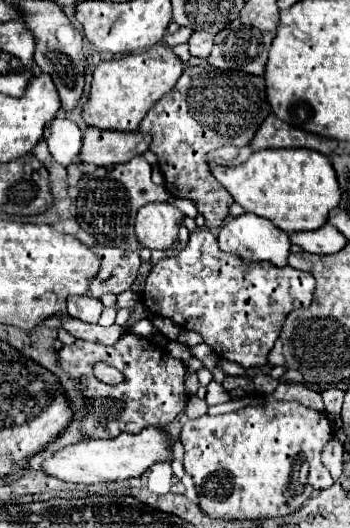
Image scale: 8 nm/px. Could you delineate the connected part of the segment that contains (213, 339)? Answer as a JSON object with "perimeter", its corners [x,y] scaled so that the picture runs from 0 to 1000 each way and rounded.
{"perimeter":[[[569,430],[546,441],[534,468],[506,487],[460,491],[431,509],[409,540],[403,570],[431,593],[489,604],[517,623],[569,631],[626,676],[671,684],[700,699],[729,699],[763,688],[763,672],[780,661],[820,597],[854,581],[883,581],[894,551],[900,528],[889,517],[849,513],[826,502],[757,506],[751,498],[746,506],[711,506],[711,498],[689,498],[689,491],[666,491],[666,483],[626,475],[620,449],[591,430]]]}

